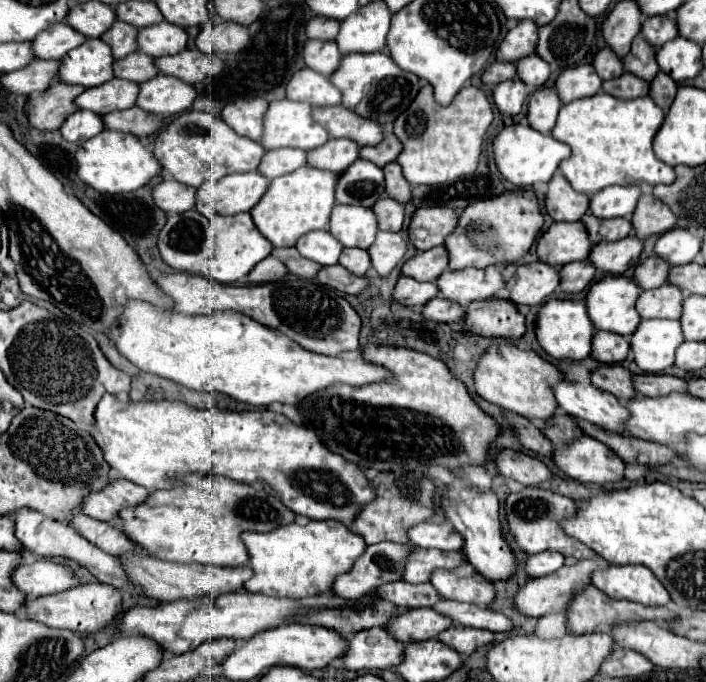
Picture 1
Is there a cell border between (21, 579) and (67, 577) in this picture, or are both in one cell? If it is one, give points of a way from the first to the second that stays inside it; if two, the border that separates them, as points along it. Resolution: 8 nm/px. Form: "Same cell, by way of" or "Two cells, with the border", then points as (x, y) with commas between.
Same cell, by way of (44, 584)

